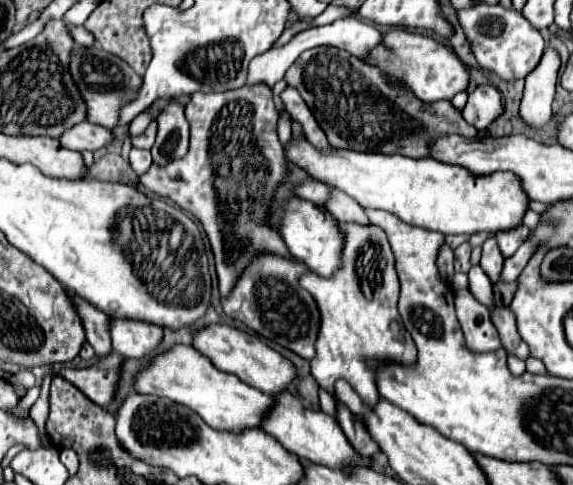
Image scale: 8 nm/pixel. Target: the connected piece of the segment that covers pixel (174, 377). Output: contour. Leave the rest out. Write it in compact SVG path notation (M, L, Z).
M175 345L173 349L153 357L149 365L137 373L133 389L141 395L157 395L181 403L195 411L207 425L227 431L259 427L263 413L273 403L271 395L265 395L259 389L243 383L237 375L219 371L205 355L199 355L199 351L189 345Z

